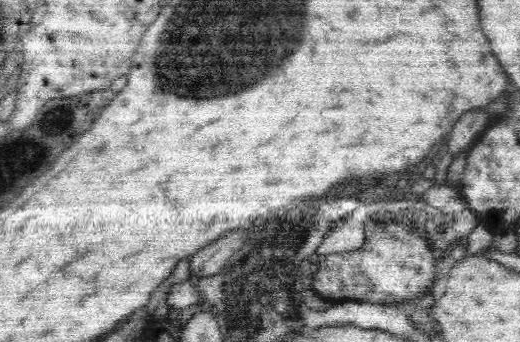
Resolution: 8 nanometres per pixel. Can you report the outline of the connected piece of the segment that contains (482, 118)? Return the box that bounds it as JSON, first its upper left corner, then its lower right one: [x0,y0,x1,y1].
[448,111,489,157]

